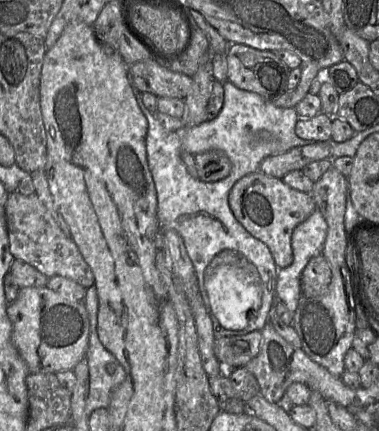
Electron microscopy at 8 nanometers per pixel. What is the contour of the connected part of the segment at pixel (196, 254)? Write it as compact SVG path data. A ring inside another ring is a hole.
M229 81L223 83L224 105L219 115L199 125L186 127L182 132L169 131L157 120L143 103L138 103L148 121L146 136L147 161L157 193L157 217L160 231L175 230L183 239L188 256L194 266L199 292L212 322L215 338L243 335L253 331L262 331L270 321L270 310L274 304L277 276L276 265L268 246L253 237L235 218L232 213L228 196L234 184L245 175L257 172L261 162L272 155L279 155L288 150L313 144L316 141L304 140L295 133L295 126L300 119L294 108L281 108L259 94L235 87ZM208 151L225 154L231 162L230 174L223 180L206 183L193 178L181 159L181 152L195 156Z

